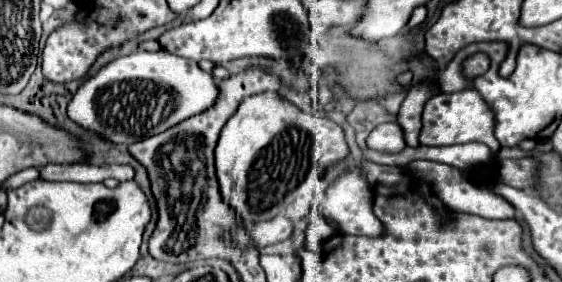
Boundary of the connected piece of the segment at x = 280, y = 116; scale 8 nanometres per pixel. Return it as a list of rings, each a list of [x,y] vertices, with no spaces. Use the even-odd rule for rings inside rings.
[[[264,92],[244,98],[238,110],[222,128],[216,146],[216,174],[224,202],[228,202],[236,210],[236,214],[240,214],[240,218],[248,218],[250,222],[270,220],[272,216],[278,216],[290,204],[290,200],[296,198],[310,168],[320,160],[320,148],[324,148],[324,156],[328,156],[332,164],[348,152],[342,128],[328,116],[304,112],[292,102],[280,98],[278,92]]]

